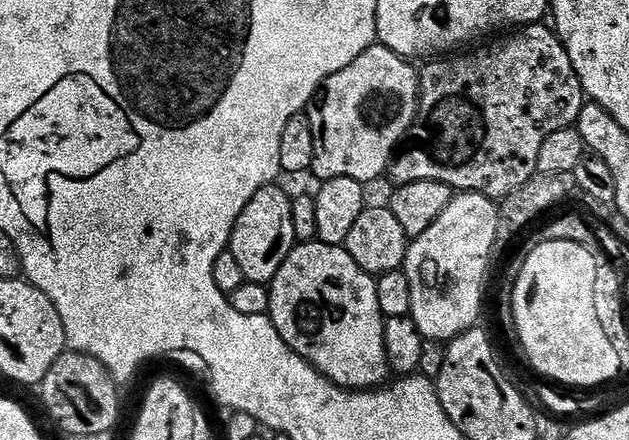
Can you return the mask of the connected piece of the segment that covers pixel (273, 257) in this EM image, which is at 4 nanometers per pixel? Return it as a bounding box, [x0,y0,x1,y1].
[230,183,297,286]

